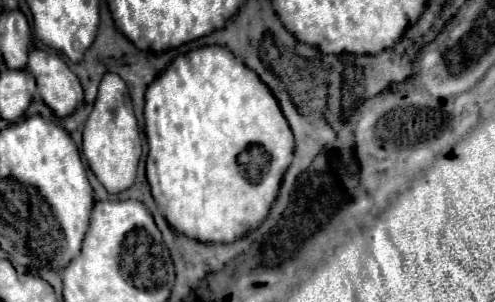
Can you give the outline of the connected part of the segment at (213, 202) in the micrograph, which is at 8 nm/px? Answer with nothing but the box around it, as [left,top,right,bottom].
[144,45,293,243]

